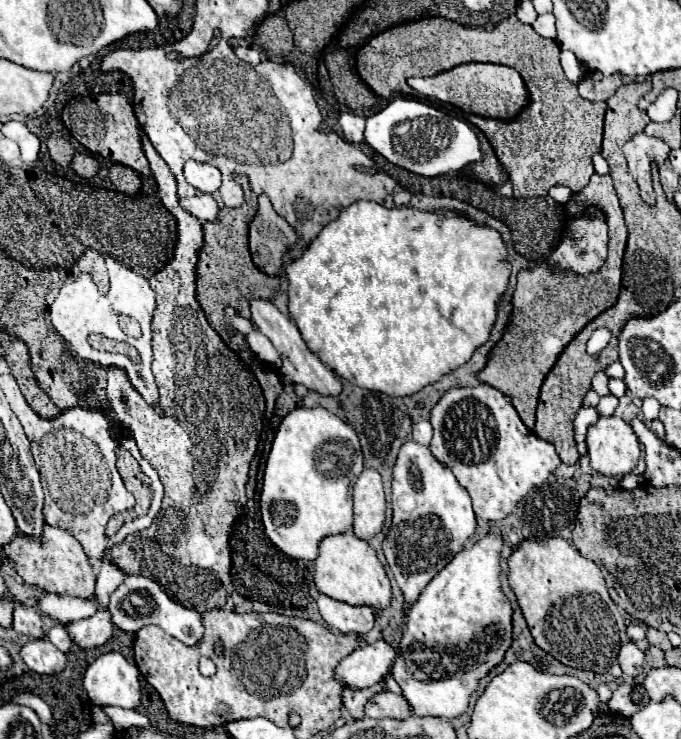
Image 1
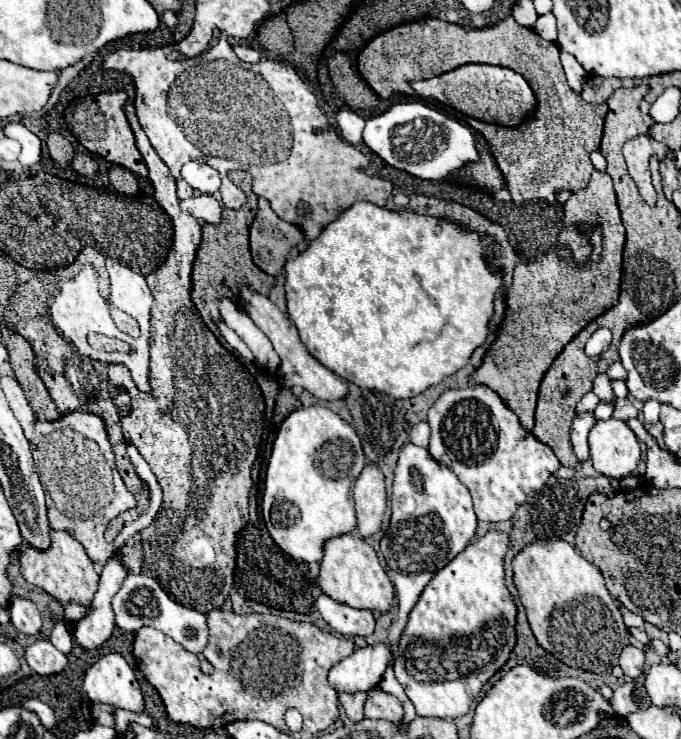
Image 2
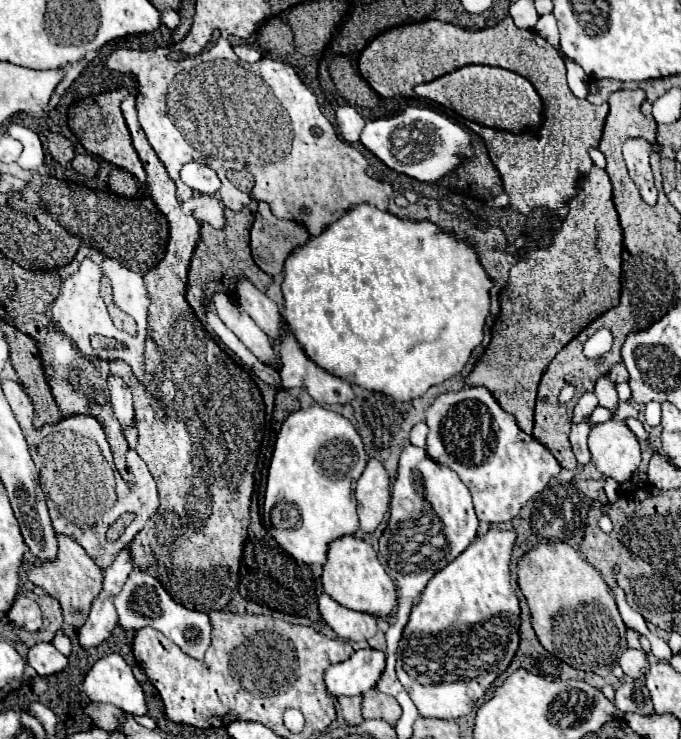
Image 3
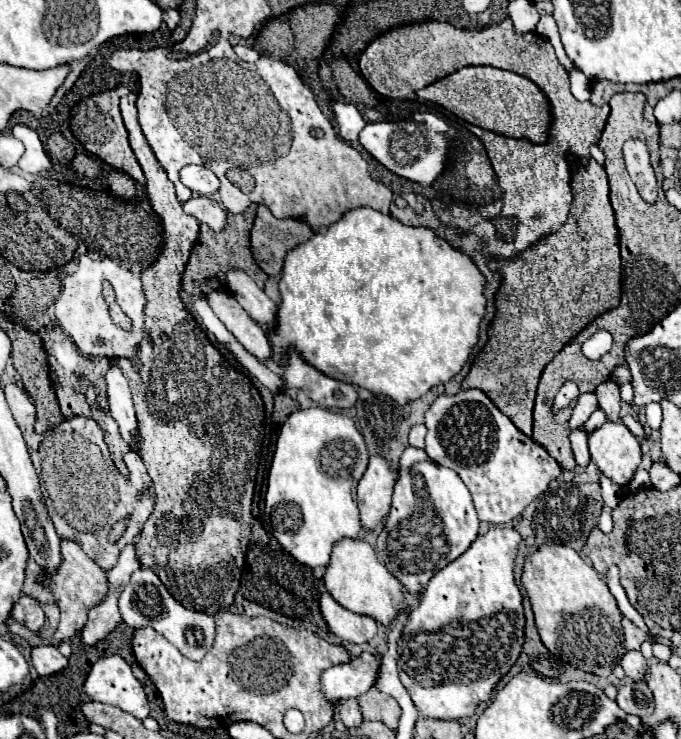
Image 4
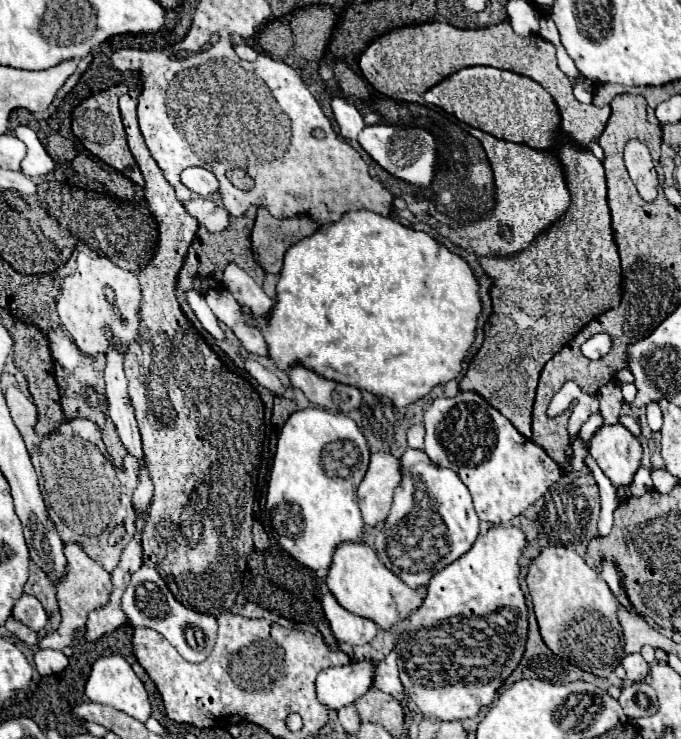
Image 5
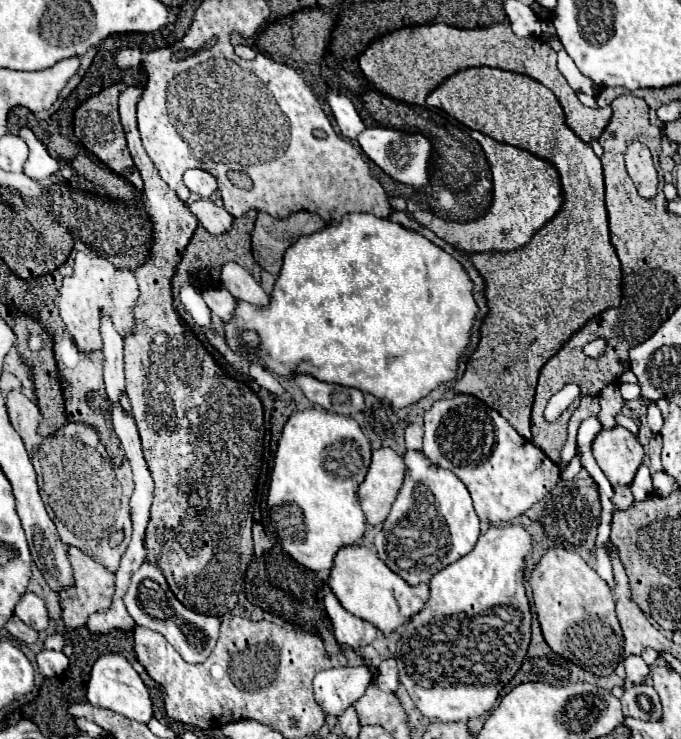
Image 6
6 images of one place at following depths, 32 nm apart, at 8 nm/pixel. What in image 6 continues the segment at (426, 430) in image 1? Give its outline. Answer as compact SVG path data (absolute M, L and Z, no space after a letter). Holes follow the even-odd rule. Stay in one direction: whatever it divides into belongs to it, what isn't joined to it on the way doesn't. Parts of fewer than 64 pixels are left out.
M408 424L408 428L404 430L406 448L408 450L422 450L422 436L424 436L424 428L420 424Z

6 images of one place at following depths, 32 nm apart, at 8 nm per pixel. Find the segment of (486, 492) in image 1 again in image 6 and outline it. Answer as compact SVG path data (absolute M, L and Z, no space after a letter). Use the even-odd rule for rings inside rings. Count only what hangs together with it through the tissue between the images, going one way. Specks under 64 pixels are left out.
M466 394L438 400L424 414L422 454L464 482L478 518L490 524L510 522L522 516L560 480L558 466L540 448L524 440L496 410Z

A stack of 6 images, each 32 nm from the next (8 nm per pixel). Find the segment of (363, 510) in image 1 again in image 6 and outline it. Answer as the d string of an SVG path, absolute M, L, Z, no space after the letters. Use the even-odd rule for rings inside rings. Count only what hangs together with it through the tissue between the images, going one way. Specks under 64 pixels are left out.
M378 448L372 452L372 464L366 480L360 484L358 496L366 522L382 524L396 500L396 492L404 482L404 456L392 448Z

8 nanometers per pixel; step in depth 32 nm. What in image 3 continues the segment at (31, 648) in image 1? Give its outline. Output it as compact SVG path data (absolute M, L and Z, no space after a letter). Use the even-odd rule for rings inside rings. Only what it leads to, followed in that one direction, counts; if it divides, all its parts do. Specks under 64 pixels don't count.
M38 642L28 652L28 664L40 676L50 676L50 674L62 672L68 666L68 658L60 654L50 642Z

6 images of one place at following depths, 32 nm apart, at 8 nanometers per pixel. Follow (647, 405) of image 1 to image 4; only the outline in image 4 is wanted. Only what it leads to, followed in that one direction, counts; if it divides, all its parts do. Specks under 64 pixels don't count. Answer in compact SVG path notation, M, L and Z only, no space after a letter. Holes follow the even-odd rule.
M652 402L646 406L646 422L652 430L658 430L660 424L662 424L662 410L660 410L660 404L658 402Z

